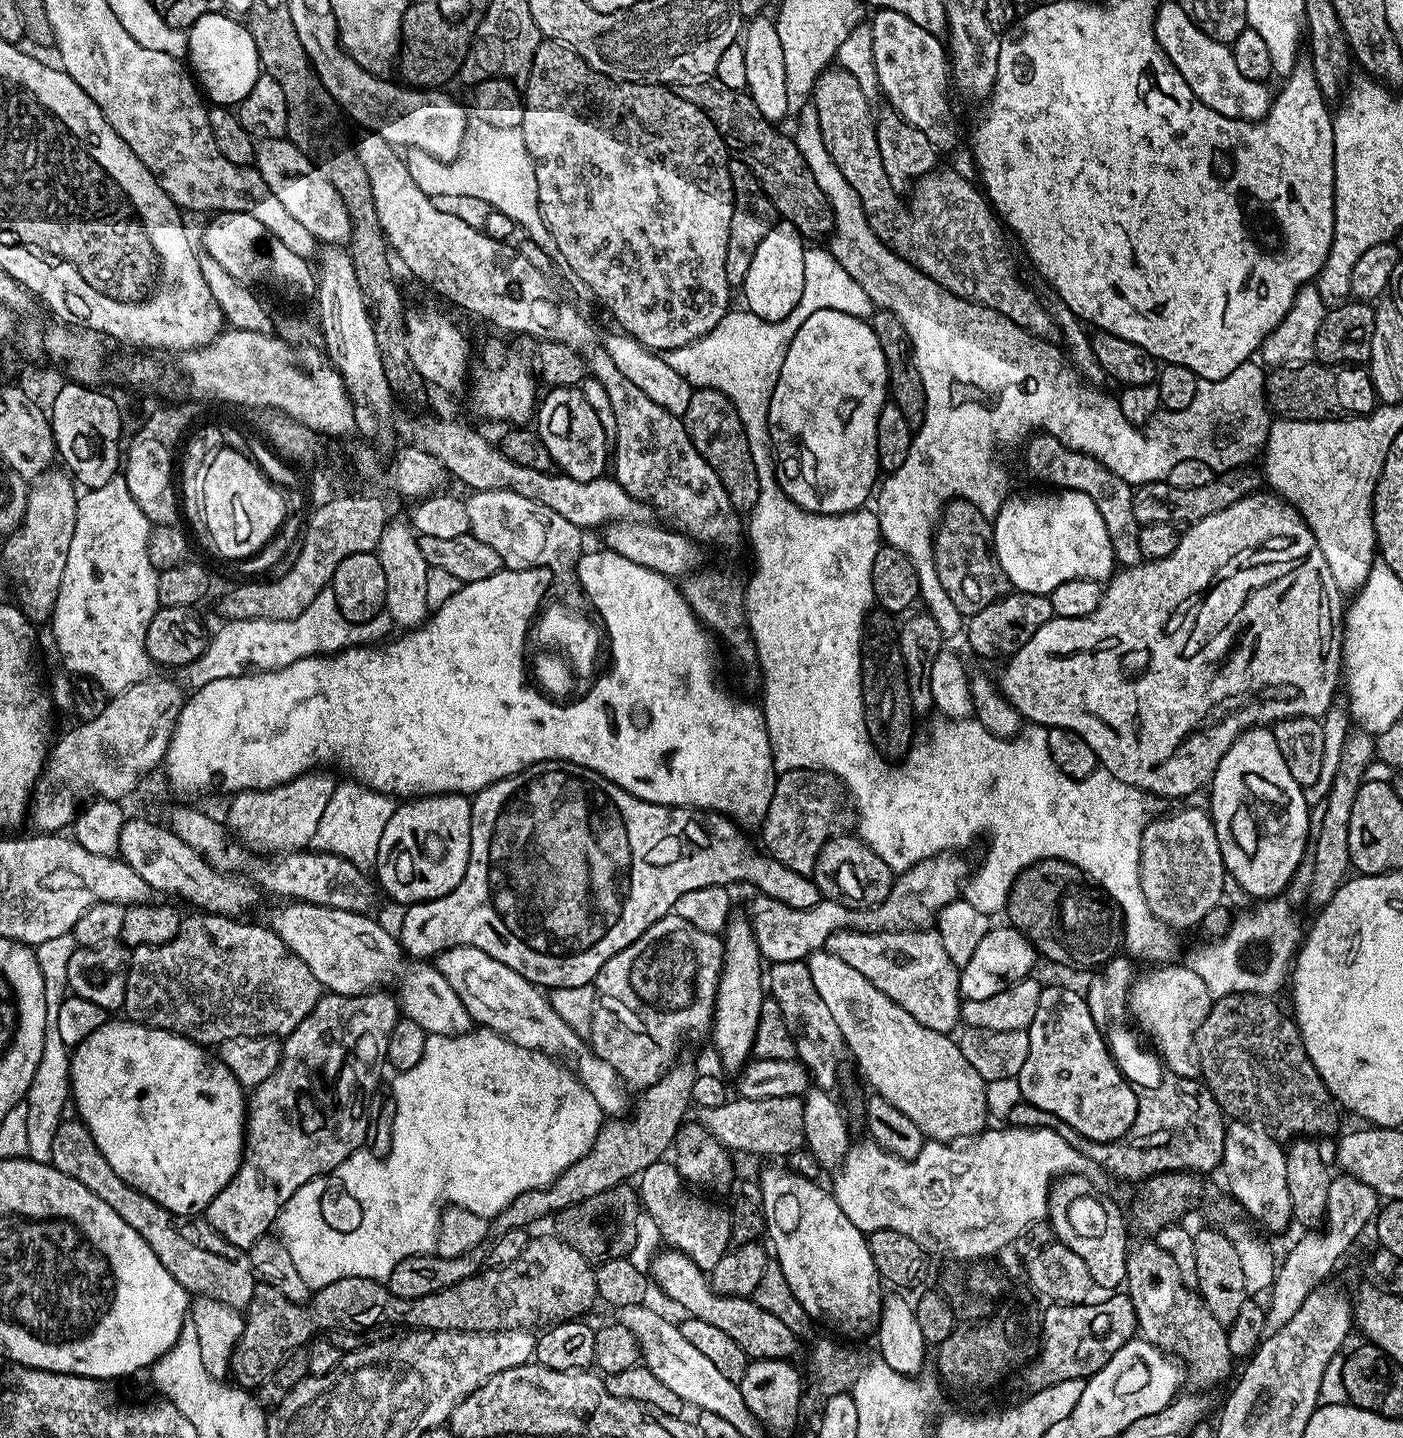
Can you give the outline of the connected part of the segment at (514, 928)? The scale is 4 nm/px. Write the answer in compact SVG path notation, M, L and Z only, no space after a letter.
M544 760L529 768L523 768L518 774L507 776L505 780L486 786L481 792L471 797L472 825L470 826L470 858L466 866L466 874L450 894L437 900L409 904L403 909L404 921L398 931L398 943L409 957L427 961L436 958L447 948L461 948L463 944L490 954L490 958L498 958L502 966L510 966L522 978L544 990L554 988L573 988L583 984L592 984L600 968L614 954L618 954L630 942L637 940L642 933L650 930L654 922L669 915L675 909L678 898L689 890L702 890L702 886L733 886L739 880L753 884L757 893L772 896L791 908L809 908L820 903L822 897L815 880L811 876L798 874L798 870L790 870L782 866L782 862L763 851L755 852L748 845L748 840L735 820L721 816L718 812L705 812L703 808L682 808L671 804L651 804L626 790L622 790L613 780L606 779L589 768L577 764L568 764L565 760Z

